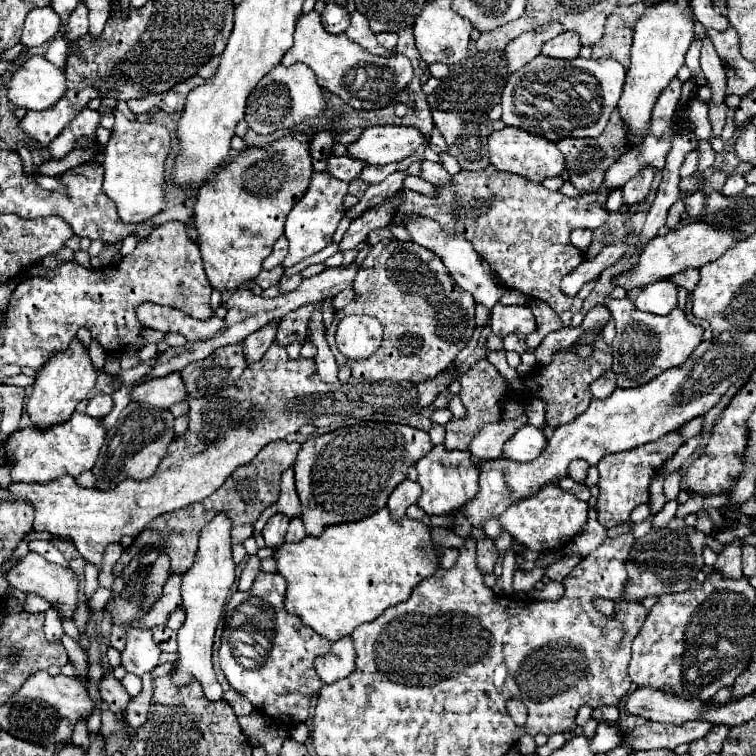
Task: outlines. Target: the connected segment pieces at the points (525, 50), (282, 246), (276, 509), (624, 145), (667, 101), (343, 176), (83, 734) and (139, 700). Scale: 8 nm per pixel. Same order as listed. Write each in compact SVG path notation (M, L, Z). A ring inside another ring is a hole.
M547 22L543 26L539 26L537 30L525 32L519 38L515 38L513 42L507 44L503 56L507 60L507 66L511 72L523 68L527 62L531 62L535 56L541 54L541 48L547 40L563 34L563 26L559 22Z
M283 236L281 240L277 240L275 242L275 246L273 246L273 252L271 252L271 256L269 258L265 258L265 262L263 262L263 268L265 270L271 270L271 268L275 268L277 264L281 264L283 260L285 260L285 256L287 256L287 238Z
M291 468L281 476L281 496L279 496L279 500L273 506L269 506L261 514L261 518L267 520L273 514L283 514L287 518L299 518L301 516L301 504L299 504L297 492L295 492L295 480L293 480Z
M615 110L611 114L607 128L597 138L563 138L561 142L557 142L557 148L565 158L565 170L569 172L569 182L579 192L597 192L603 186L605 172L609 170L609 166L629 150L627 136L629 130L623 118L619 116L619 110Z
M673 78L669 82L669 86L657 98L657 102L653 106L653 114L651 114L651 132L653 134L667 134L671 130L671 118L679 104L679 98L681 98L681 86L683 86L683 82L679 78Z
M331 156L327 170L329 170L335 178L339 178L339 180L343 180L343 182L351 182L351 180L355 180L355 178L361 176L361 170L363 170L365 166L367 166L367 164L365 164L365 162L359 162L357 158Z
M83 720L77 722L75 732L73 732L73 736L71 736L71 744L77 746L77 748L85 748L85 750L89 750L89 736L87 736L87 726L85 726Z
M151 674L141 676L141 682L143 682L141 694L137 694L135 698L131 698L131 702L125 708L125 716L123 716L123 722L129 724L129 726L133 726L133 728L139 728L139 726L145 724L147 712L149 712L151 694L153 694L153 678L151 678Z

